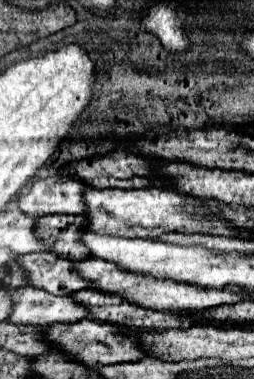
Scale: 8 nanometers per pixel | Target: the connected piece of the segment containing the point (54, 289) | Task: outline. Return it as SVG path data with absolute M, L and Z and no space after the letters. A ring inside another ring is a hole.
M54 252L24 254L18 256L18 262L24 266L28 282L34 288L42 288L54 296L66 296L90 288L90 280L74 270L74 262Z

